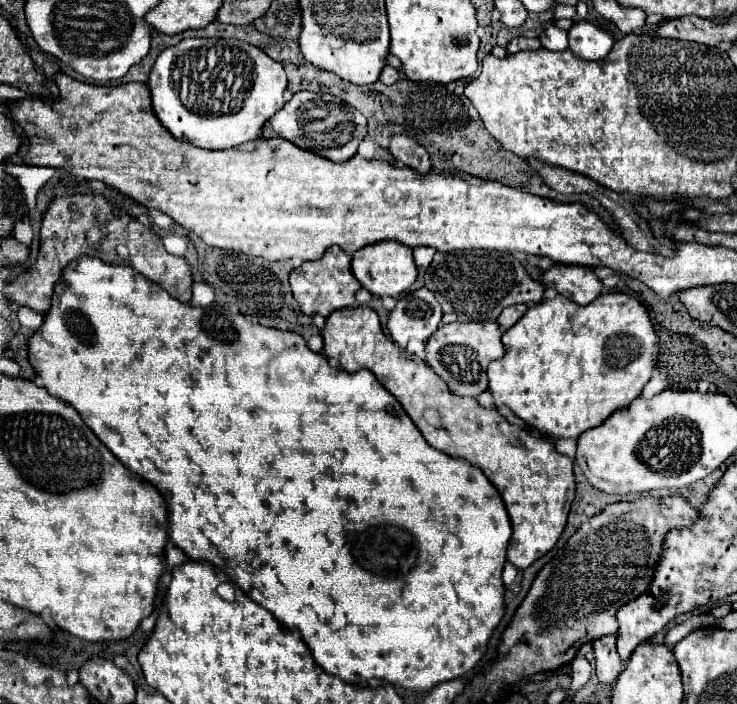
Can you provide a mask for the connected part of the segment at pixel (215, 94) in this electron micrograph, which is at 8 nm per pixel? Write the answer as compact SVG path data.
M183 39L181 43L173 45L173 47L167 47L155 61L151 73L149 73L149 81L147 81L147 87L149 87L149 93L151 93L151 105L153 105L153 113L155 117L159 119L159 123L163 127L167 127L167 131L175 137L175 139L181 139L181 141L189 141L191 145L195 147L201 147L201 149L231 149L231 147L237 147L241 143L247 143L247 141L253 141L253 139L259 139L261 137L261 129L265 125L265 121L269 117L273 117L283 105L285 105L285 87L287 87L287 75L285 75L285 69L281 63L273 61L267 53L263 53L261 49L257 49L255 45L249 45L245 41L239 41L239 39Z

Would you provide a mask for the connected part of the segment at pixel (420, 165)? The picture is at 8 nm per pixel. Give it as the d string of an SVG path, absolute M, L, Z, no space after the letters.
M393 135L389 151L397 161L401 161L405 167L413 169L419 175L427 175L431 169L427 151L417 141L411 141L411 137L407 135Z

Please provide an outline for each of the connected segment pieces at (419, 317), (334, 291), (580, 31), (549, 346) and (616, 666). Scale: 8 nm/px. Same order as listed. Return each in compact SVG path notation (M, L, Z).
M423 287L397 301L397 305L389 311L387 329L391 339L399 347L405 347L409 339L427 341L429 335L433 335L433 331L439 327L441 315L443 313L435 295Z
M329 247L327 253L317 261L307 261L301 267L291 271L291 291L295 301L299 303L305 315L323 315L329 317L335 309L355 305L355 293L361 283L355 279L351 271L351 255L347 255L341 247Z
M577 21L569 31L569 49L587 61L605 59L615 43L611 31L601 29L589 21Z
M607 293L589 305L577 305L557 295L553 301L543 299L533 305L515 327L503 333L505 355L487 369L489 391L495 407L509 407L527 427L547 439L577 439L587 429L601 425L617 409L627 409L651 379L655 369L655 329L647 309L631 295Z
M605 635L605 637L599 637L591 643L593 655L595 655L595 665L597 665L597 677L601 683L605 683L609 687L623 671L621 659L619 659L617 649L615 649L615 641L617 641L615 635Z

